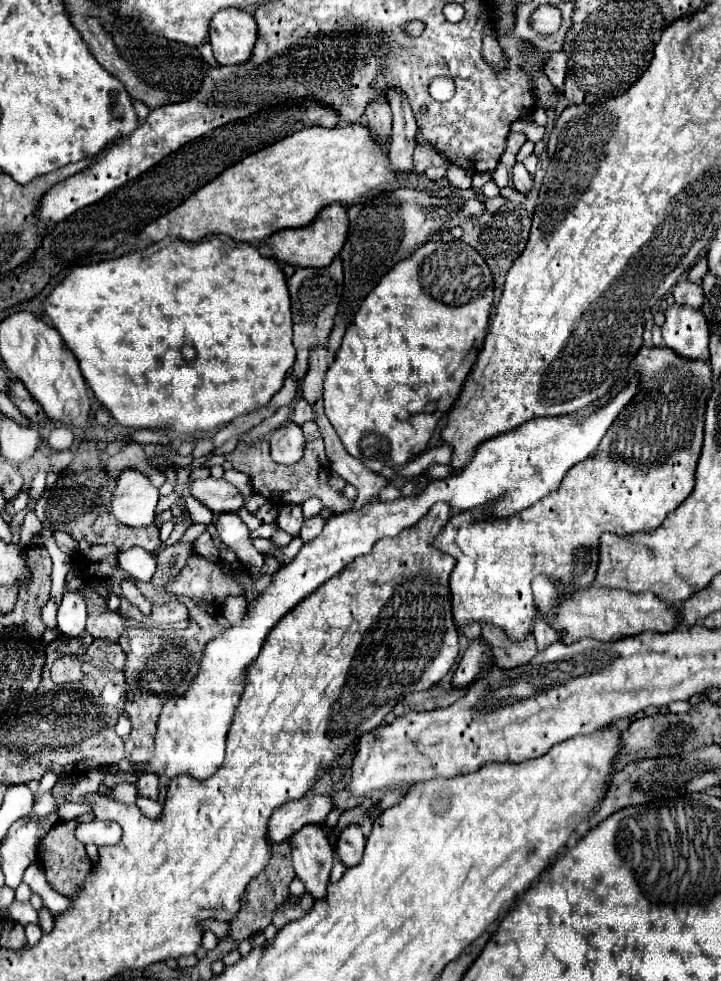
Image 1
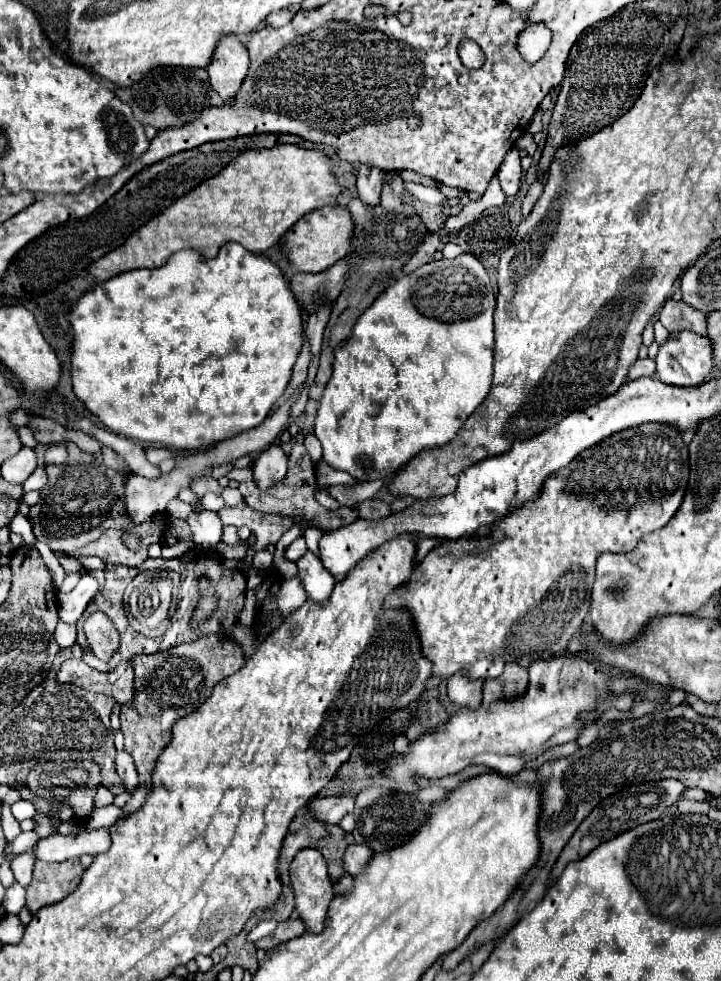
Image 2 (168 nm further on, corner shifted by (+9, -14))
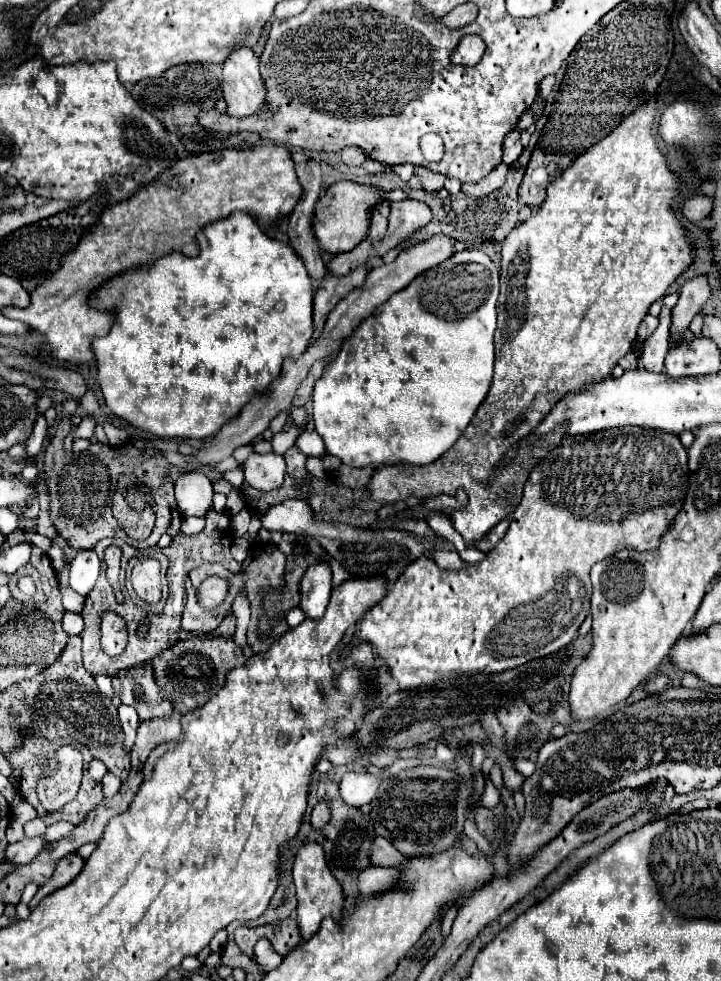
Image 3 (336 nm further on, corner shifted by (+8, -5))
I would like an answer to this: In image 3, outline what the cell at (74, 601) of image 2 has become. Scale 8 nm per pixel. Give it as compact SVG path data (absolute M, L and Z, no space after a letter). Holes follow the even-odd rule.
M94 549L80 551L70 563L70 587L80 595L88 595L100 575L100 559Z

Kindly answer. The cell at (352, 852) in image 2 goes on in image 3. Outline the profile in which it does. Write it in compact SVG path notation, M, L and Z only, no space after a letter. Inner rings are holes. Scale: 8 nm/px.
M378 837L372 847L372 863L382 867L400 867L408 863L408 857L402 855L388 839Z

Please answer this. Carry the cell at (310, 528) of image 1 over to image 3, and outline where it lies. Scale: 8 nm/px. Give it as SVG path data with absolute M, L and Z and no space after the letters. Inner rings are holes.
M326 563L312 565L300 583L300 609L310 619L324 617L332 591L332 569Z

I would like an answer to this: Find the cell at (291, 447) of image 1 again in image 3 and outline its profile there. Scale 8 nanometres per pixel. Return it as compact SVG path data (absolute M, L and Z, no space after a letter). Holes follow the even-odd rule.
M252 453L244 461L242 467L244 467L246 483L260 491L278 489L284 481L284 473L286 473L284 457L276 455L276 453L266 453L266 455Z

